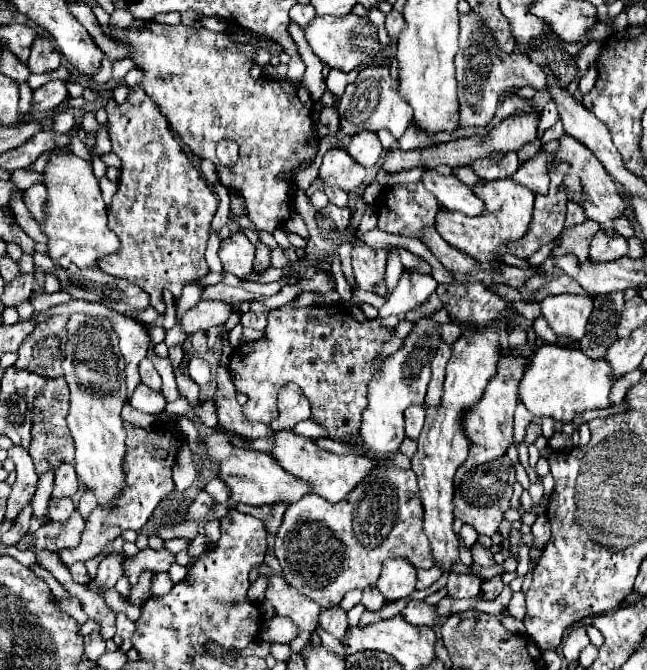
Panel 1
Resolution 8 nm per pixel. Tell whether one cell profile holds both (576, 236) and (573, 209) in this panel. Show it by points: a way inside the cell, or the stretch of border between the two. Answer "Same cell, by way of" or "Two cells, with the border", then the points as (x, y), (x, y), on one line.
Two cells, with the border (565, 227), (572, 227), (578, 224), (582, 224), (582, 222), (585, 222), (587, 219)

